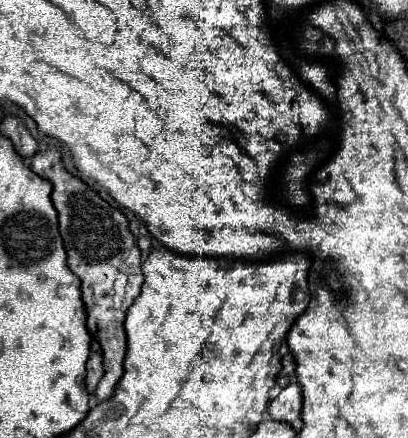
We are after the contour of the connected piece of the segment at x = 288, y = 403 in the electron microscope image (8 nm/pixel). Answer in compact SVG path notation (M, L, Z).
M290 382L268 406L268 414L274 420L282 422L296 422L302 412L302 390L298 382Z

